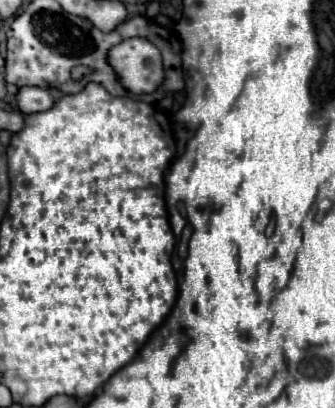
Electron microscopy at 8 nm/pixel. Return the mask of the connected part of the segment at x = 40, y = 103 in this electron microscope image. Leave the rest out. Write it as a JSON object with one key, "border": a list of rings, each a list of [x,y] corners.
{"border":[[[20,86],[16,94],[16,104],[22,114],[34,114],[48,110],[54,104],[54,98],[48,90],[44,88],[34,88],[34,86]]]}

